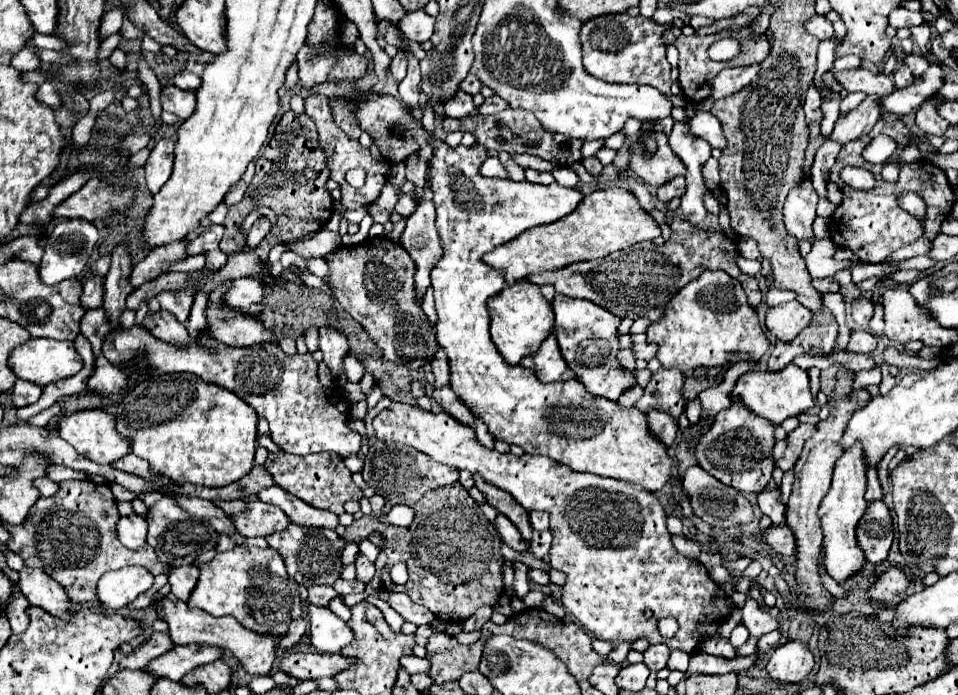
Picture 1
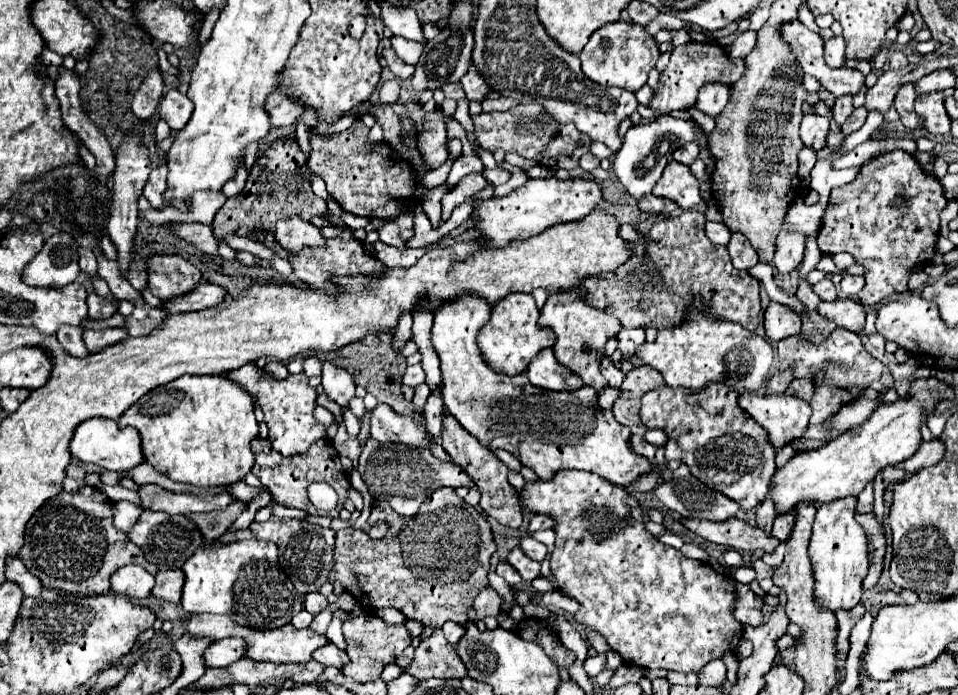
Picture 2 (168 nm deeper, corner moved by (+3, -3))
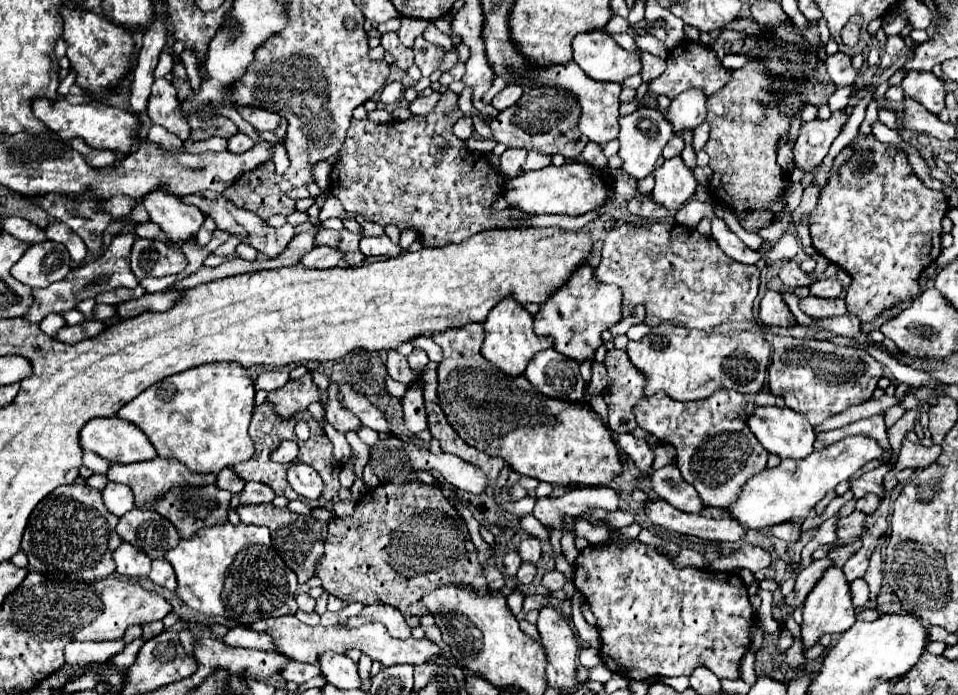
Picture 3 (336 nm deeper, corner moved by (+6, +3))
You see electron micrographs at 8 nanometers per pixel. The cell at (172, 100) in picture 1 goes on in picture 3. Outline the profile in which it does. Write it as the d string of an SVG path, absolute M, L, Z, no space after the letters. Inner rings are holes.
M156 79L152 85L152 95L148 103L148 117L154 125L162 125L176 137L186 141L190 137L190 125L180 111L180 101L176 87L168 79Z

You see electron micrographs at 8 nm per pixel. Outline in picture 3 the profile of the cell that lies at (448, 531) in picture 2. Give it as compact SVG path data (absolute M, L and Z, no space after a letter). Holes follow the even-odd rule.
M414 483L406 487L406 491L398 493L390 485L378 485L370 489L362 501L358 501L354 515L350 517L336 517L328 523L328 537L326 537L326 553L316 567L316 575L322 581L322 587L348 601L362 601L362 603L386 603L402 611L402 615L428 615L428 607L424 607L422 595L436 591L444 585L466 585L472 587L474 593L488 595L486 577L482 567L476 559L476 547L470 539L468 527L464 519L458 515L456 507L444 497L442 489L436 485Z

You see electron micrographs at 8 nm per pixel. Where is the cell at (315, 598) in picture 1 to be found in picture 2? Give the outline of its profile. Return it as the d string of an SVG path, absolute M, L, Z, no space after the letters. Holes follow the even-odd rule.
M309 593L309 595L305 595L305 609L307 609L311 615L321 613L327 605L329 605L329 603L327 603L327 597L323 597L321 593Z

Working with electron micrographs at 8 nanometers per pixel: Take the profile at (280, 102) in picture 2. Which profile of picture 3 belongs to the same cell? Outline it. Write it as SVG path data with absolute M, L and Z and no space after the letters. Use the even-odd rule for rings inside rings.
M238 107L238 113L250 121L258 131L270 131L274 133L276 127L280 125L280 115L274 111L266 111L262 107Z

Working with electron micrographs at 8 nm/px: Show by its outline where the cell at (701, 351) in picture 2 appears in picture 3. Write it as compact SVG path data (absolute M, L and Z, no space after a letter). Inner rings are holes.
M658 325L642 341L630 341L626 349L630 361L646 375L644 395L666 391L676 401L706 399L720 387L740 393L758 393L766 379L770 363L770 345L752 331L712 333L674 325Z

